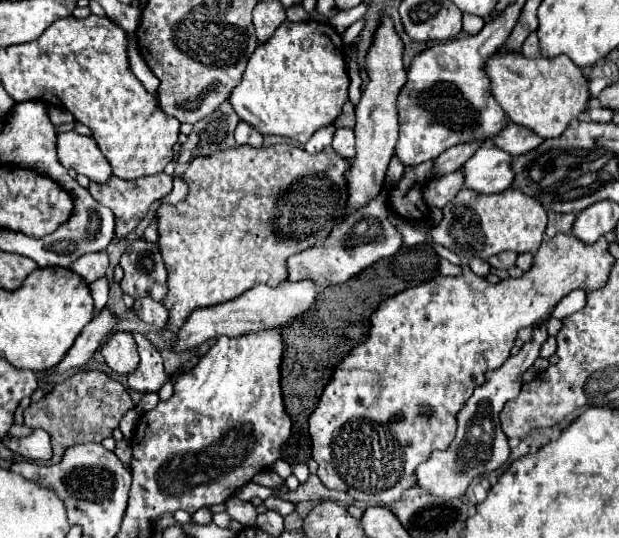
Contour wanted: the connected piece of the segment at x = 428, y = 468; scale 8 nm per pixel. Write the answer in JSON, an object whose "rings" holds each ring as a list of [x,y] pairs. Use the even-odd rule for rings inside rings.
{"rings":[[[541,320],[533,326],[531,340],[525,342],[519,350],[517,356],[511,356],[501,368],[487,372],[485,374],[485,384],[477,386],[473,396],[467,400],[465,408],[457,416],[457,436],[453,438],[451,446],[445,452],[433,452],[431,458],[417,468],[417,486],[429,490],[435,496],[441,496],[445,500],[459,498],[465,494],[469,482],[485,472],[497,470],[501,464],[507,462],[509,458],[509,440],[505,432],[501,430],[499,424],[499,412],[505,406],[507,400],[513,400],[519,396],[521,384],[523,384],[523,372],[535,362],[539,356],[539,350],[543,342],[547,340],[547,330],[545,330],[547,320]]]}

